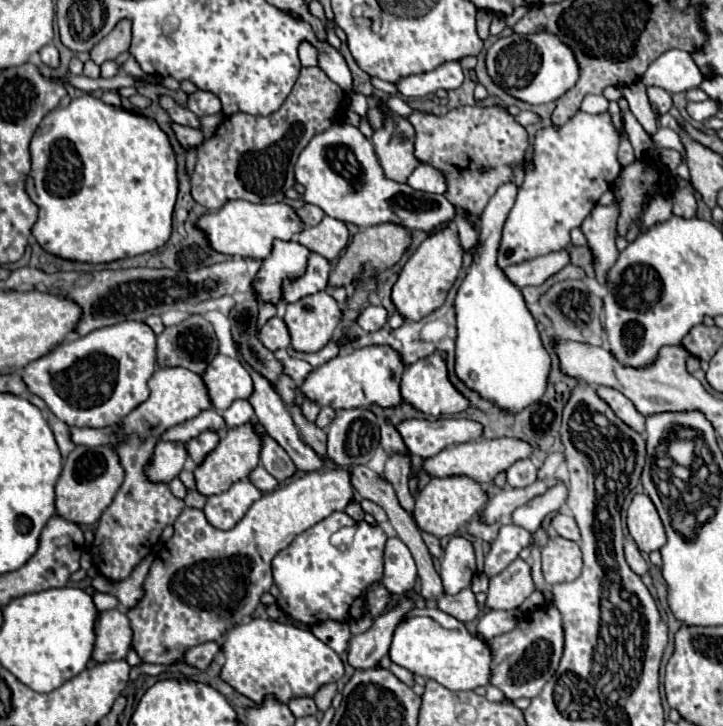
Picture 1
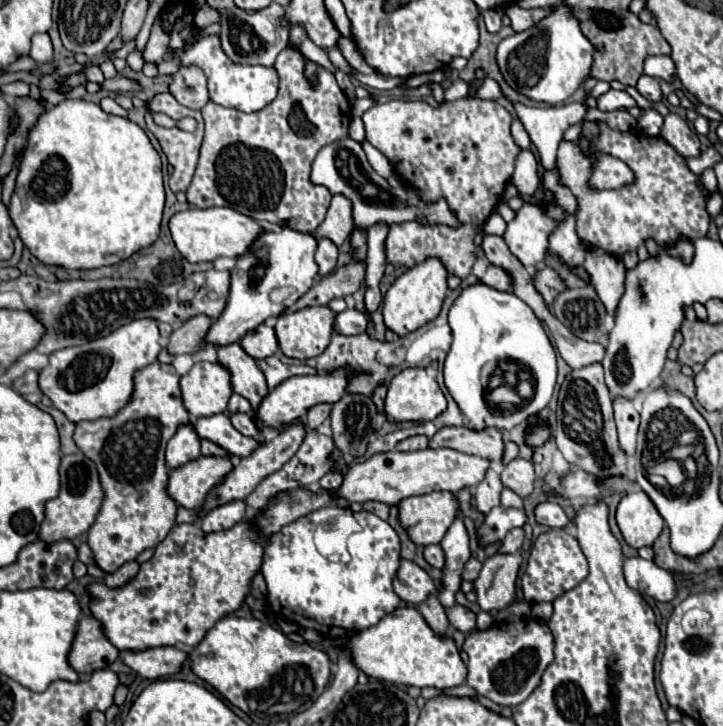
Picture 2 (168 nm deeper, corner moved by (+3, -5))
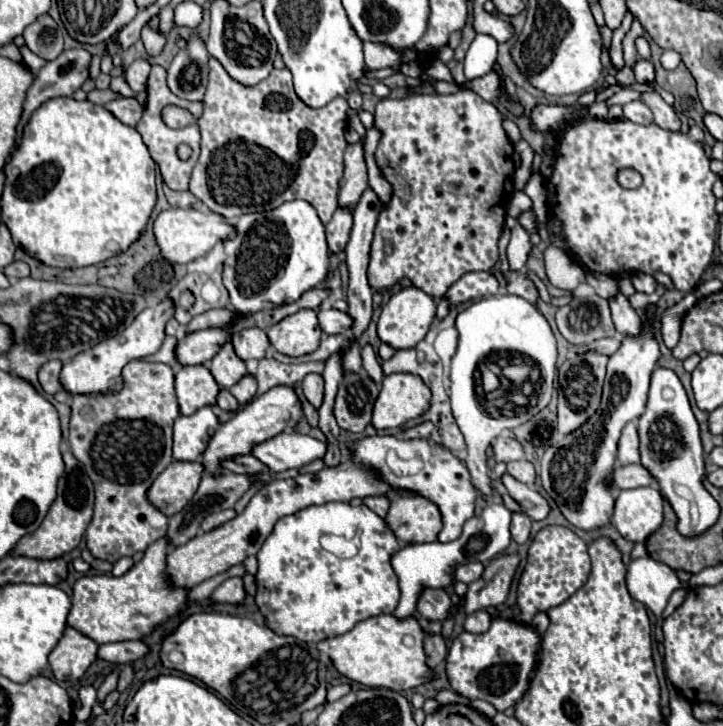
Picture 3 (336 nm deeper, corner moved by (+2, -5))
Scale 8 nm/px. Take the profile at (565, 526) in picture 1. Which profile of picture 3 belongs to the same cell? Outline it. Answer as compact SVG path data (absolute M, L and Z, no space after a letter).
M509 473L503 475L503 485L507 487L509 495L511 495L519 505L521 505L523 513L529 515L531 519L541 521L541 519L545 519L545 517L549 515L551 507L549 507L547 499L541 497L537 491L533 491L533 489L529 489L527 485L519 483L519 481L513 479Z

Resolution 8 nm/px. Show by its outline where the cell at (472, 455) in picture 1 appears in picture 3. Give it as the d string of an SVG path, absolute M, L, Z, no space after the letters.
M343 459L337 467L323 467L317 473L303 473L297 475L295 479L279 479L267 483L245 507L243 513L239 513L235 519L223 523L221 527L193 537L189 543L175 547L169 557L167 557L167 573L173 581L175 587L195 587L201 581L215 577L229 567L241 563L249 555L257 555L257 549L261 549L261 543L269 533L273 531L273 525L291 513L297 513L305 507L311 505L323 505L329 501L345 501L349 503L351 499L359 497L373 497L373 495L383 495L387 499L395 495L417 495L413 491L399 491L391 485L385 485L385 481L377 481L373 477L373 469L365 469L365 465L357 465L357 461Z

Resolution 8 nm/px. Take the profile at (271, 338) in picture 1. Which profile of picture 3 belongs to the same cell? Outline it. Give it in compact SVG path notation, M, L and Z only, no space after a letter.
M243 329L233 333L233 347L235 353L243 359L243 361L251 361L251 359L263 359L267 349L269 349L269 339L267 333L263 329Z

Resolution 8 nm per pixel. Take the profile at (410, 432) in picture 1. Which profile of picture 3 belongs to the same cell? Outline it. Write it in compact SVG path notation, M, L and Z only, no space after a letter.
M499 435L493 443L493 457L497 463L509 463L515 459L523 459L523 447L519 441L511 439L511 437L503 437Z

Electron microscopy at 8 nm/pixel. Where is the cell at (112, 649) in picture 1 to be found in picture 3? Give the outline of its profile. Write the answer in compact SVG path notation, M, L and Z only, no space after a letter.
M67 627L61 641L49 655L49 665L57 681L77 681L93 661L97 661L99 645L73 627Z

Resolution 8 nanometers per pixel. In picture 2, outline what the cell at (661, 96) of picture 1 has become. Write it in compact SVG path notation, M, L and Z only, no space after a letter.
M642 75L636 83L636 89L650 101L660 101L662 99L662 91L660 91L660 85L658 85L658 79L650 77L650 75Z

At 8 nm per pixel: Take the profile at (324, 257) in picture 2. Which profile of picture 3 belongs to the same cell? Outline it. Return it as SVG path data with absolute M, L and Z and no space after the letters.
M337 209L333 213L333 219L325 225L327 231L327 245L331 253L339 253L345 249L349 241L349 231L353 225L353 217L347 209Z

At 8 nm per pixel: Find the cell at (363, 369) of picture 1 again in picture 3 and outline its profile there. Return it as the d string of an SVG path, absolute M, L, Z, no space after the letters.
M279 385L279 387L269 389L267 393L259 395L255 401L251 401L245 409L235 413L227 423L223 423L219 427L219 431L209 441L207 451L203 453L201 463L205 465L205 471L217 473L221 469L219 467L221 459L229 459L235 455L249 455L253 445L263 443L283 431L293 431L295 425L299 423L301 415L303 415L303 405L301 405L297 391L291 385Z

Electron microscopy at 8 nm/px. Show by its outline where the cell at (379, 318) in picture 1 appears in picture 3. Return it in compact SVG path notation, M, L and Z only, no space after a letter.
M329 309L329 311L319 311L319 325L325 333L337 335L349 331L353 327L353 319L343 311Z

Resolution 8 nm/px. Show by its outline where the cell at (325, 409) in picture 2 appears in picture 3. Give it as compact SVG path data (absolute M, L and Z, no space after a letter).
M307 375L301 383L301 389L303 389L303 395L307 397L307 401L319 409L321 407L321 401L323 401L323 377L321 375Z

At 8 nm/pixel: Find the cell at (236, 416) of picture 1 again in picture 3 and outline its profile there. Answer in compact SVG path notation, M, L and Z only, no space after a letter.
M253 375L243 377L239 383L235 383L233 387L229 387L229 393L233 393L233 397L235 397L241 405L249 403L249 401L255 397L255 393L257 393L257 381L255 381L255 377L253 377Z

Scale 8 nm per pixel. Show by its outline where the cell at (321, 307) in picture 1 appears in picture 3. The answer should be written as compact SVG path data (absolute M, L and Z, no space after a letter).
M301 309L273 325L267 331L267 337L279 353L301 357L317 349L317 345L321 343L321 333L323 331L317 321L317 311Z

